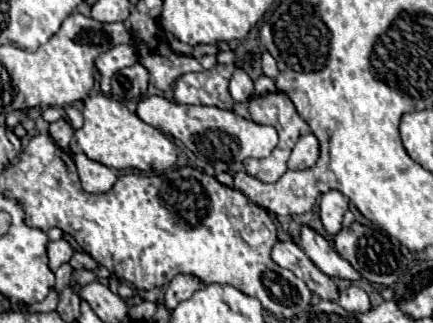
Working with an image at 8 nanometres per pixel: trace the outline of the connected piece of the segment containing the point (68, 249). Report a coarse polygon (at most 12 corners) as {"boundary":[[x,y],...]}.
{"boundary":[[66,239],[48,243],[48,267],[68,263],[74,249]]}

